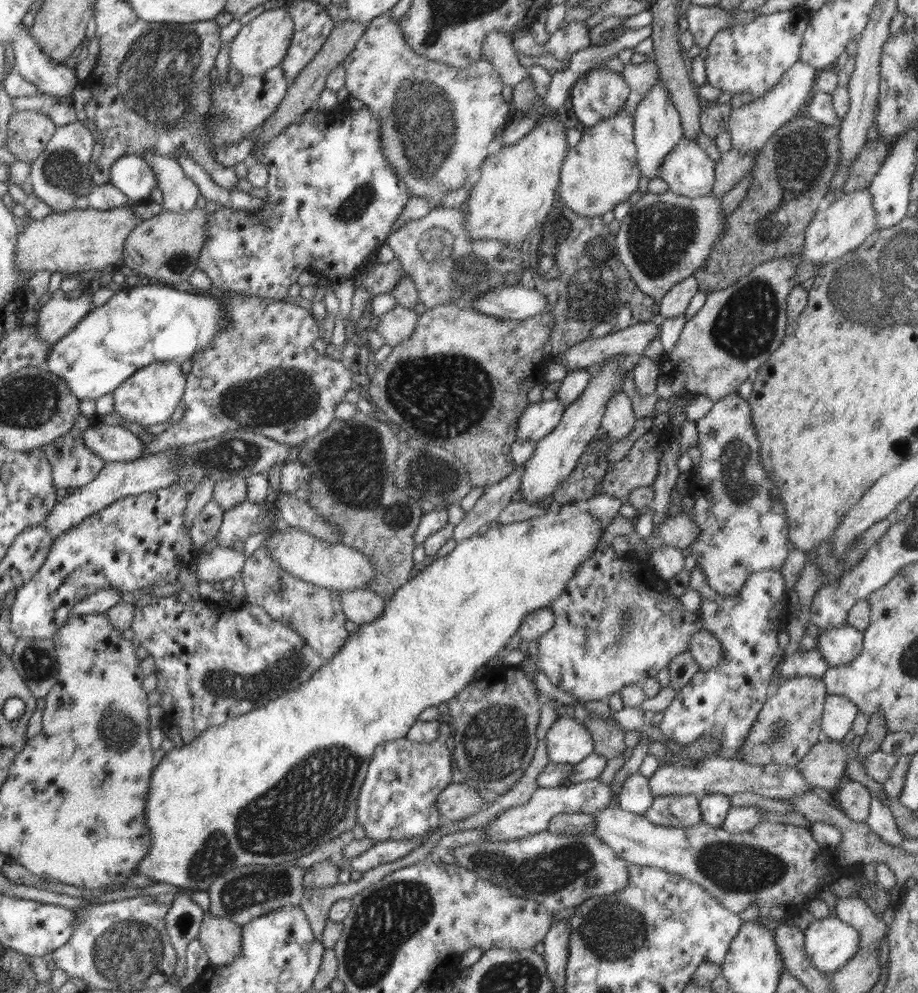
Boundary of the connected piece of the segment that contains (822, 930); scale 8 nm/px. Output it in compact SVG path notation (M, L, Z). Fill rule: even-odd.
M836 916L812 920L803 933L806 956L824 974L836 972L859 950L859 932Z

